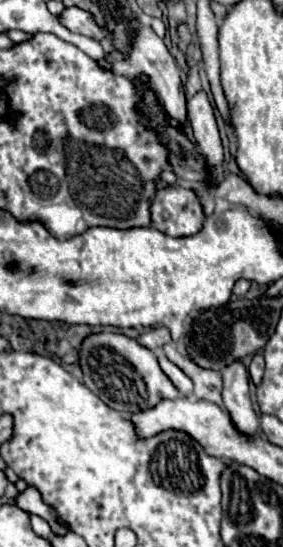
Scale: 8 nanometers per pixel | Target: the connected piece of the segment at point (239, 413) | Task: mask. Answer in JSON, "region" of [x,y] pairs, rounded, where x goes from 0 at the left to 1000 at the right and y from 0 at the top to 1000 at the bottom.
{"region":[[[852,662],[809,665],[788,680],[788,735],[795,753],[837,775],[837,790],[859,797],[915,797],[915,768],[880,728],[880,687]]]}

